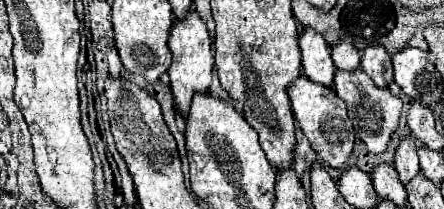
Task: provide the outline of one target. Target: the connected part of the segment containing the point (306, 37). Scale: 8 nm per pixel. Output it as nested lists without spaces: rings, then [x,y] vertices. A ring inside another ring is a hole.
[[[302,30],[302,34],[298,36],[298,46],[302,52],[304,76],[308,76],[312,82],[330,88],[334,82],[336,66],[330,56],[330,46],[322,38],[322,34],[314,30]]]

